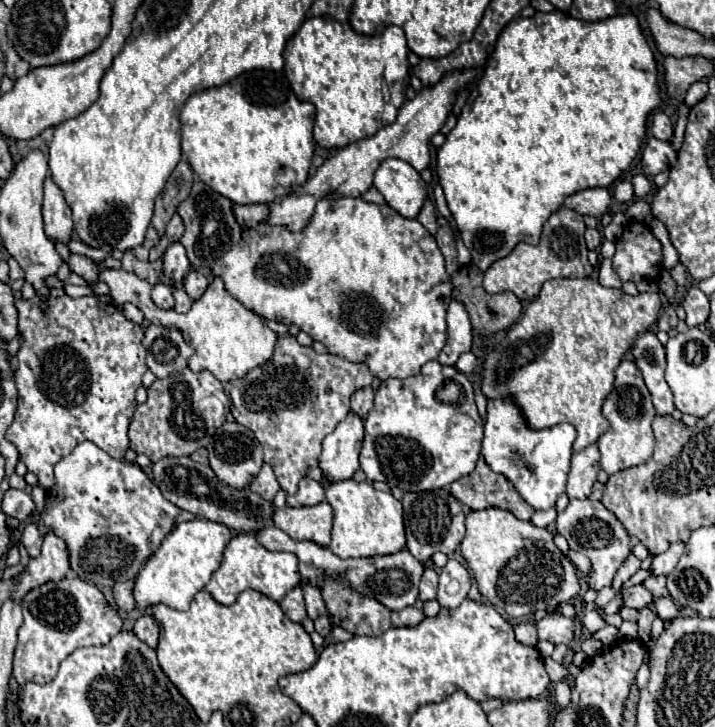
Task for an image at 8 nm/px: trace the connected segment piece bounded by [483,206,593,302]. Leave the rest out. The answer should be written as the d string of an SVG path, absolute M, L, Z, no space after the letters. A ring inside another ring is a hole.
M559 208L543 226L541 242L537 246L531 244L517 244L515 250L497 260L483 278L483 288L487 294L501 294L513 292L521 302L531 302L537 298L543 282L553 278L587 278L593 272L593 266L587 260L587 246L585 246L585 224L583 216L569 208Z

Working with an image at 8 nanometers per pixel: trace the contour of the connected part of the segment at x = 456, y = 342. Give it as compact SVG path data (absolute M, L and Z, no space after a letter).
M453 300L447 310L447 344L441 350L437 362L441 362L443 366L455 366L457 358L463 352L471 350L471 338L473 338L473 332L471 332L469 316L463 304Z

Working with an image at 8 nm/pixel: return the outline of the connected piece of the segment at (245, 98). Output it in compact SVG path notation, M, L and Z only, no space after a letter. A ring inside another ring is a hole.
M251 70L245 72L231 82L197 92L189 96L183 104L179 120L181 120L181 148L183 154L199 176L209 188L217 190L221 196L229 198L233 204L269 204L287 190L281 188L275 180L281 168L295 170L295 184L303 184L307 180L307 172L313 158L313 118L315 106L309 102L299 102L293 94L287 78L283 72L273 70Z

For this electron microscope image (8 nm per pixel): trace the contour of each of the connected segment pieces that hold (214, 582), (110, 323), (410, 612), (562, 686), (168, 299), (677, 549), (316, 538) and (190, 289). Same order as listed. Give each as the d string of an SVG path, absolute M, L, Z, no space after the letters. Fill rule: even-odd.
M237 534L235 538L229 540L229 544L223 552L223 562L221 562L219 570L213 574L211 582L205 586L205 590L213 596L213 600L221 602L223 606L231 606L237 600L237 596L247 588L261 590L261 594L279 602L299 582L301 582L301 576L297 570L295 554L269 552L255 540L253 534Z
M37 296L15 302L19 312L19 334L23 336L23 346L17 352L19 366L15 370L19 408L5 438L17 446L21 462L39 478L39 486L47 490L53 484L53 466L83 440L91 440L113 458L125 456L129 448L127 428L137 408L135 390L141 386L147 364L145 346L141 346L143 330L127 320L115 304L103 304L97 296L63 296L51 298L49 310L41 312L39 302Z
M413 606L391 612L393 626L417 626L423 618L425 618L425 614L421 610L417 610L417 608L413 608Z
M561 678L553 684L553 694L555 694L555 700L561 708L567 708L569 702L571 702L571 682L567 678Z
M155 284L153 290L151 290L151 300L155 302L157 308L163 308L163 310L169 310L173 308L173 296L171 296L171 288L165 286L165 284Z
M675 542L675 544L671 544L667 552L657 554L657 556L653 558L651 572L653 572L653 574L665 574L665 576L671 574L673 568L677 566L677 562L679 562L683 550L685 550L685 544L683 544L683 542Z
M327 502L303 508L277 508L273 514L273 524L287 532L293 540L311 540L317 546L329 546L331 542L331 522L333 510Z
M191 270L187 274L187 278L185 278L185 292L189 294L191 300L201 298L203 292L207 290L207 286L209 286L209 280L201 272L197 272L197 270Z

